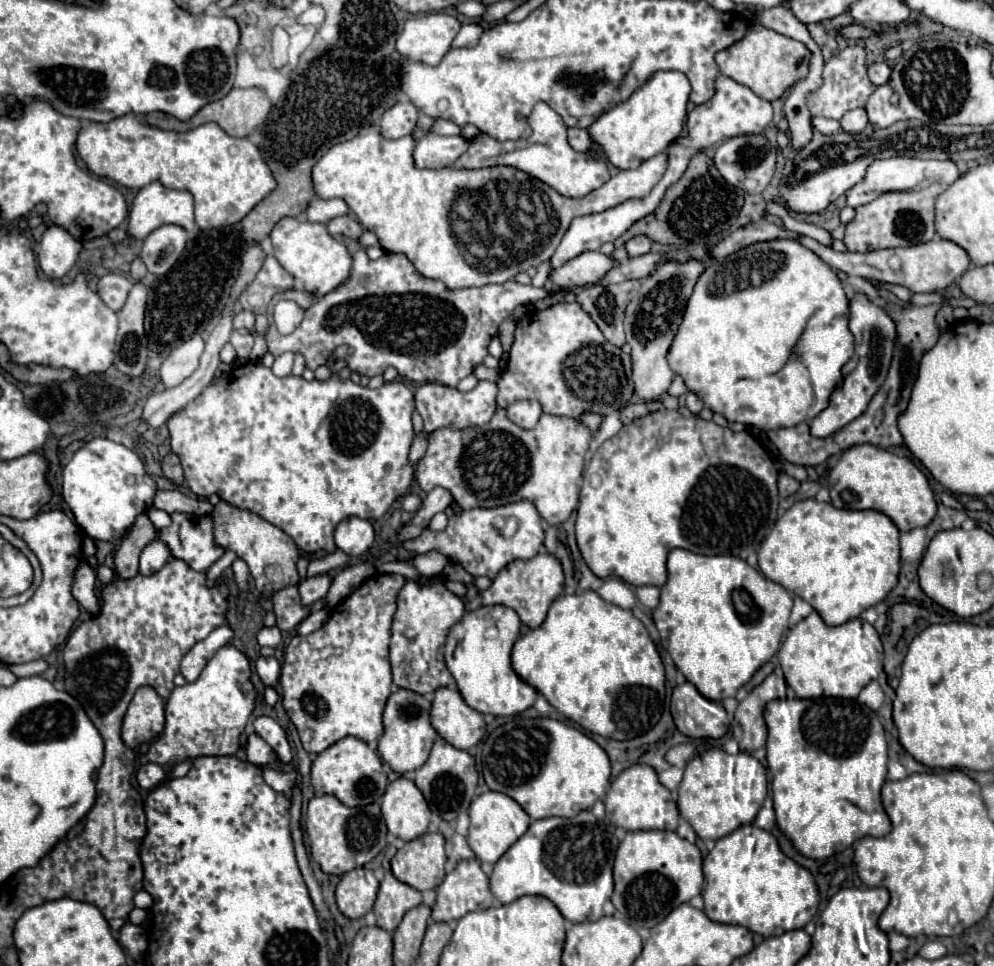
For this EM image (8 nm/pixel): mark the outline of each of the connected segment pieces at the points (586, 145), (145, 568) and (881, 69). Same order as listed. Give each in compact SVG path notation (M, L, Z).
M570 127L568 129L568 143L572 145L572 149L576 151L588 151L592 145L592 139L588 135L588 129L580 129L580 127Z
M154 539L152 543L148 543L140 555L140 573L142 575L152 575L156 571L160 571L166 561L170 559L170 549L168 545L164 545L164 541Z
M882 61L882 63L872 63L872 65L868 67L868 77L870 77L870 81L872 81L874 85L884 85L884 83L890 79L890 73L892 73L892 69L888 67L886 61Z

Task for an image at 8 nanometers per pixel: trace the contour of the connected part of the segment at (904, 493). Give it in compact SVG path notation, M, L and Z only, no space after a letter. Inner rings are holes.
M870 443L854 445L842 453L836 467L828 473L832 505L838 509L874 509L892 519L900 531L926 527L936 515L936 499L920 467L910 459L898 457Z

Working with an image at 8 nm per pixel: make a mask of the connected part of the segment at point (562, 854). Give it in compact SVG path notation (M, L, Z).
M582 811L572 819L548 817L548 819L532 821L528 831L494 865L494 873L490 875L492 895L500 903L512 903L522 895L542 895L558 907L564 919L572 923L598 921L604 915L602 905L610 899L614 891L614 883L612 883L614 853L610 853L608 847L610 847L610 839L606 835L606 829L598 823L598 819L590 811Z

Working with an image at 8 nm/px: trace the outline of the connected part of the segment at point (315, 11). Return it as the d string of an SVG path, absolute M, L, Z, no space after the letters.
M310 5L302 15L296 17L300 25L320 25L324 21L324 9L320 5Z

